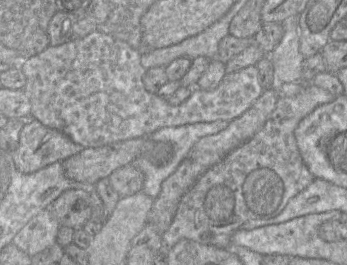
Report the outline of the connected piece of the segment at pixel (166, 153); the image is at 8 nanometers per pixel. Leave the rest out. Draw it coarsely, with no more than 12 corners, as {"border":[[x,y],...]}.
{"border":[[139,137],[83,148],[62,161],[67,178],[93,184],[146,158],[165,165],[173,146]]}

